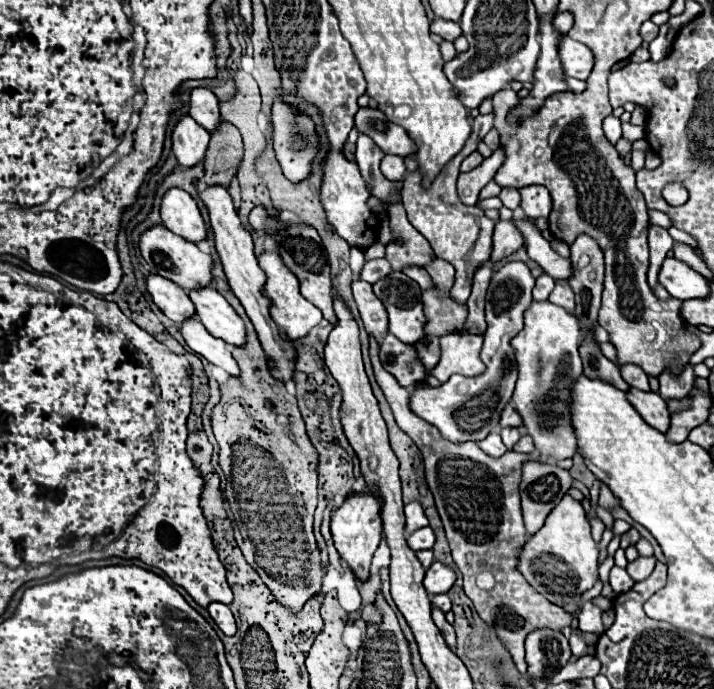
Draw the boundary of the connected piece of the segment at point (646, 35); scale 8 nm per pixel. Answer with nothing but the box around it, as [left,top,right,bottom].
[641,20,659,44]

